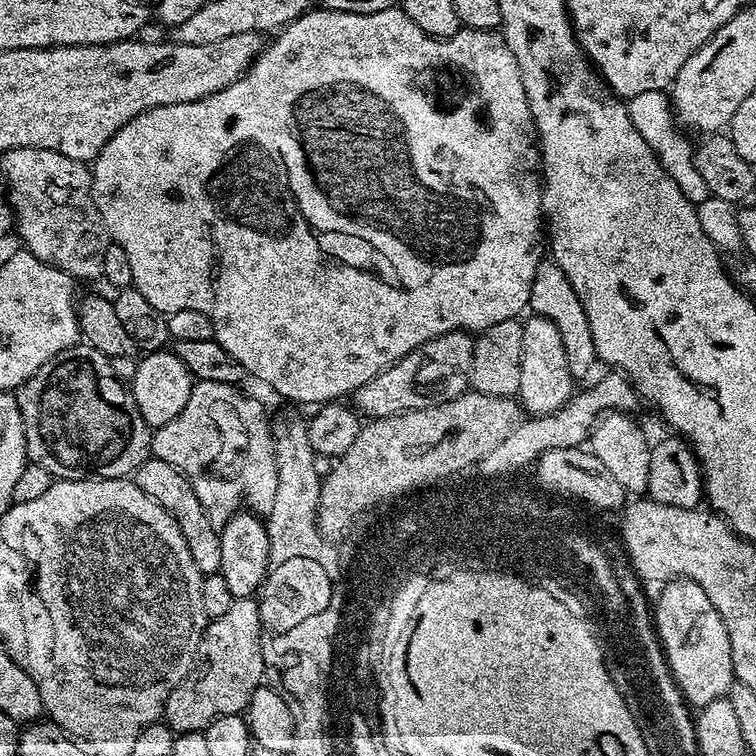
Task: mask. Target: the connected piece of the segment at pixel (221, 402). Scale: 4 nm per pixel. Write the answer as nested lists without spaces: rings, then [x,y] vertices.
[[[205,380],[193,383],[190,402],[182,406],[178,418],[170,418],[166,426],[152,433],[152,456],[162,462],[170,462],[170,466],[187,478],[210,522],[217,526],[237,515],[243,504],[253,513],[266,514],[274,506],[274,494],[278,494],[278,462],[269,413],[264,413],[263,406],[254,397],[240,391],[244,390],[234,384]]]

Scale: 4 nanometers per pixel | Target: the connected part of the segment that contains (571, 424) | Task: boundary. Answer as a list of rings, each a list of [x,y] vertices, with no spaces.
[[[616,370],[609,371],[607,374],[609,376],[602,377],[589,392],[577,391],[557,412],[552,412],[548,416],[524,418],[528,420],[521,419],[508,437],[502,442],[498,442],[498,446],[494,446],[494,450],[490,454],[481,458],[478,471],[484,476],[492,476],[488,478],[500,478],[496,476],[504,476],[507,472],[516,472],[523,464],[531,465],[539,460],[540,455],[544,452],[559,448],[581,447],[591,437],[592,430],[596,427],[596,421],[607,413],[617,410],[629,414],[635,413],[638,393],[632,387],[631,380]]]

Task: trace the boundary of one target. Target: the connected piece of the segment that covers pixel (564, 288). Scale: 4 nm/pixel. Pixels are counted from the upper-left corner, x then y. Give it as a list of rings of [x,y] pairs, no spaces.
[[[551,258],[541,259],[538,270],[534,274],[534,286],[530,286],[528,308],[533,313],[558,326],[558,334],[562,334],[562,346],[566,350],[566,366],[570,366],[570,374],[574,378],[584,376],[592,367],[598,364],[594,348],[594,334],[590,332],[590,322],[586,318],[586,310],[574,294],[574,286],[562,274],[562,270]]]

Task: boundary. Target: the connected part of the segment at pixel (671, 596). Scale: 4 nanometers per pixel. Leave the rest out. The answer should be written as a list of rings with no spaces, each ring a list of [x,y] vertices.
[[[675,579],[665,583],[660,597],[654,600],[654,625],[668,669],[684,700],[699,710],[710,702],[723,700],[732,689],[732,655],[726,626],[706,598],[706,590],[692,580]]]

